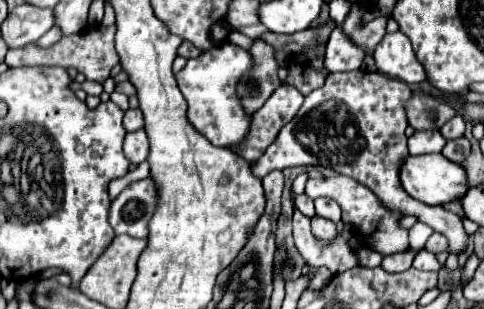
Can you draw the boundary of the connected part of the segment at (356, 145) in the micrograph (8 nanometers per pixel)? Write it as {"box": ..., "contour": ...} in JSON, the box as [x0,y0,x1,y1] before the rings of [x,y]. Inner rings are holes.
{"box":[250,72,466,254],"contour":[[[338,72],[328,74],[326,84],[310,92],[280,136],[268,146],[268,150],[250,164],[252,174],[264,178],[272,170],[284,170],[292,166],[326,166],[338,174],[350,176],[366,184],[386,210],[416,216],[436,232],[444,234],[450,244],[450,252],[458,254],[466,248],[466,232],[460,216],[444,210],[442,206],[422,204],[402,188],[400,168],[408,158],[406,148],[406,104],[412,98],[412,90],[406,82],[388,78],[380,72]]]}

